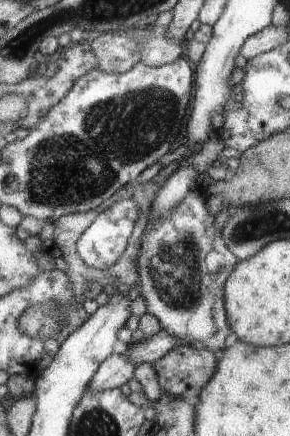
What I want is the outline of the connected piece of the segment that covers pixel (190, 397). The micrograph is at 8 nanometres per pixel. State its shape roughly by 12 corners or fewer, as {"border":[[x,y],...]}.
{"border":[[181,344],[153,365],[162,390],[196,405],[217,373],[210,349]]}

